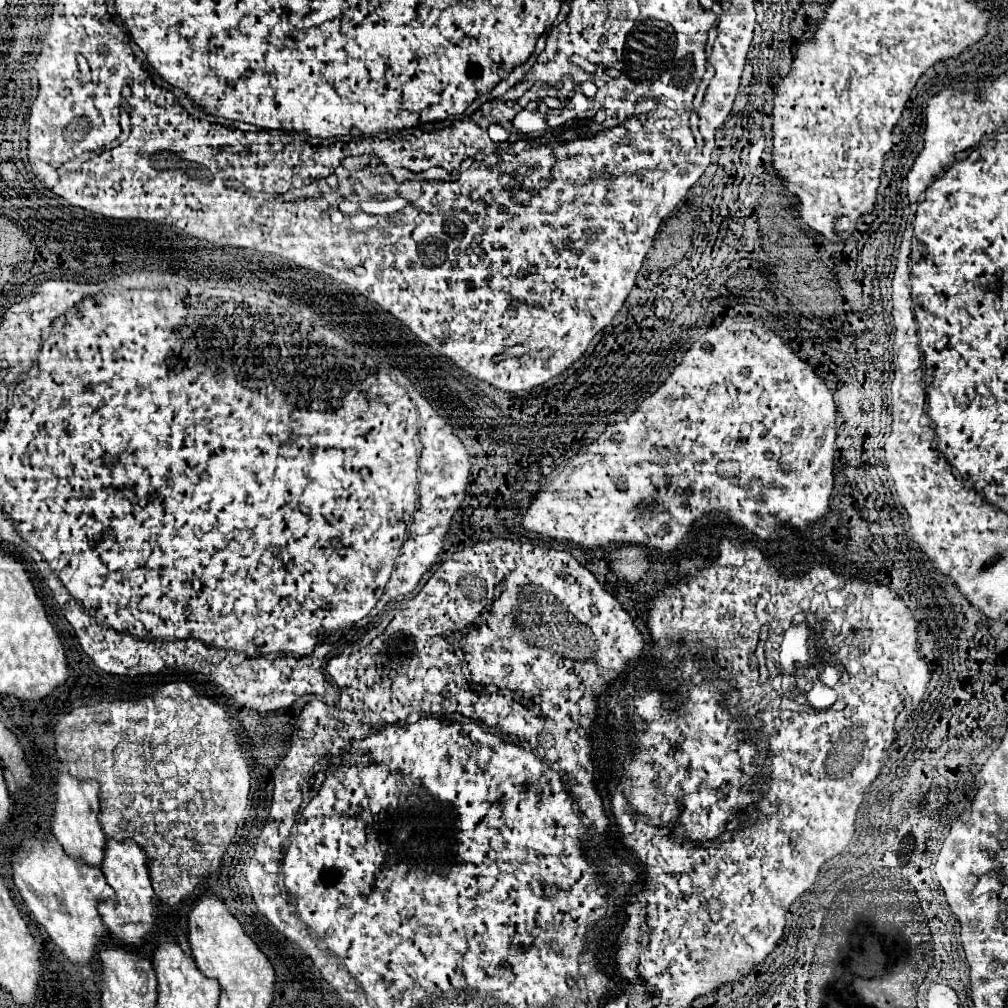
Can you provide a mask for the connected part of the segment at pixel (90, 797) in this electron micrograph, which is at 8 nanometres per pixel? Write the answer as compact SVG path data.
M59 773L55 785L55 809L51 817L51 831L65 849L67 855L83 859L87 865L101 865L105 835L97 821L99 815L99 783L93 779L81 781L71 777L69 773Z

